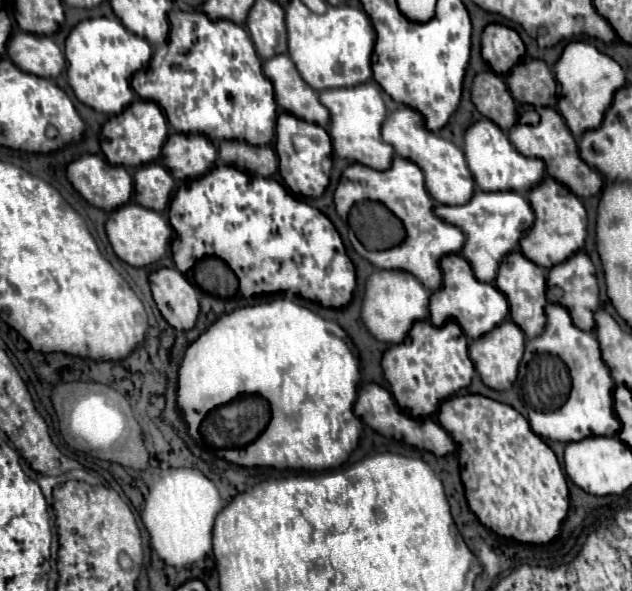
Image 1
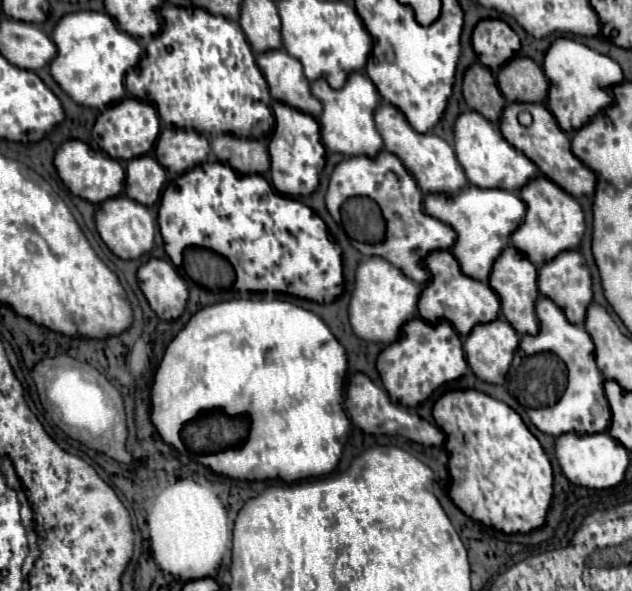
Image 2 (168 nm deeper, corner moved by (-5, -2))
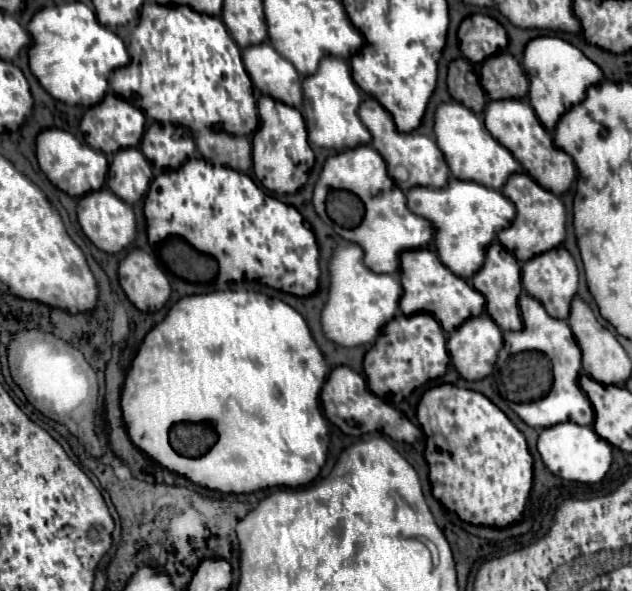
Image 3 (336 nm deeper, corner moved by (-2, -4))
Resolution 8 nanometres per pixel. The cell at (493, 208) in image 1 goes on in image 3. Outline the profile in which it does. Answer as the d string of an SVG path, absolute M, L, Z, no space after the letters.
M451 178L451 182L441 190L409 190L407 204L415 214L427 218L435 226L435 248L443 266L465 280L471 280L481 270L487 246L491 246L499 230L507 228L515 220L515 206L503 192L487 190L477 182L457 178Z

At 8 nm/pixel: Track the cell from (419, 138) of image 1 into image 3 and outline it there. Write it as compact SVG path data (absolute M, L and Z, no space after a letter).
M365 98L359 108L359 118L367 126L367 130L373 136L373 148L383 156L387 162L387 172L395 180L395 184L409 192L415 186L427 186L427 188L443 188L449 182L449 166L445 162L443 152L435 144L435 140L421 136L421 134L401 134L391 118L391 114L373 98Z

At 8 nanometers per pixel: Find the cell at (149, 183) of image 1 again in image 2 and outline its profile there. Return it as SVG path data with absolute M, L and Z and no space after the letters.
M144 154L126 162L124 192L132 200L144 206L156 206L166 184L166 170L154 160L154 156Z

